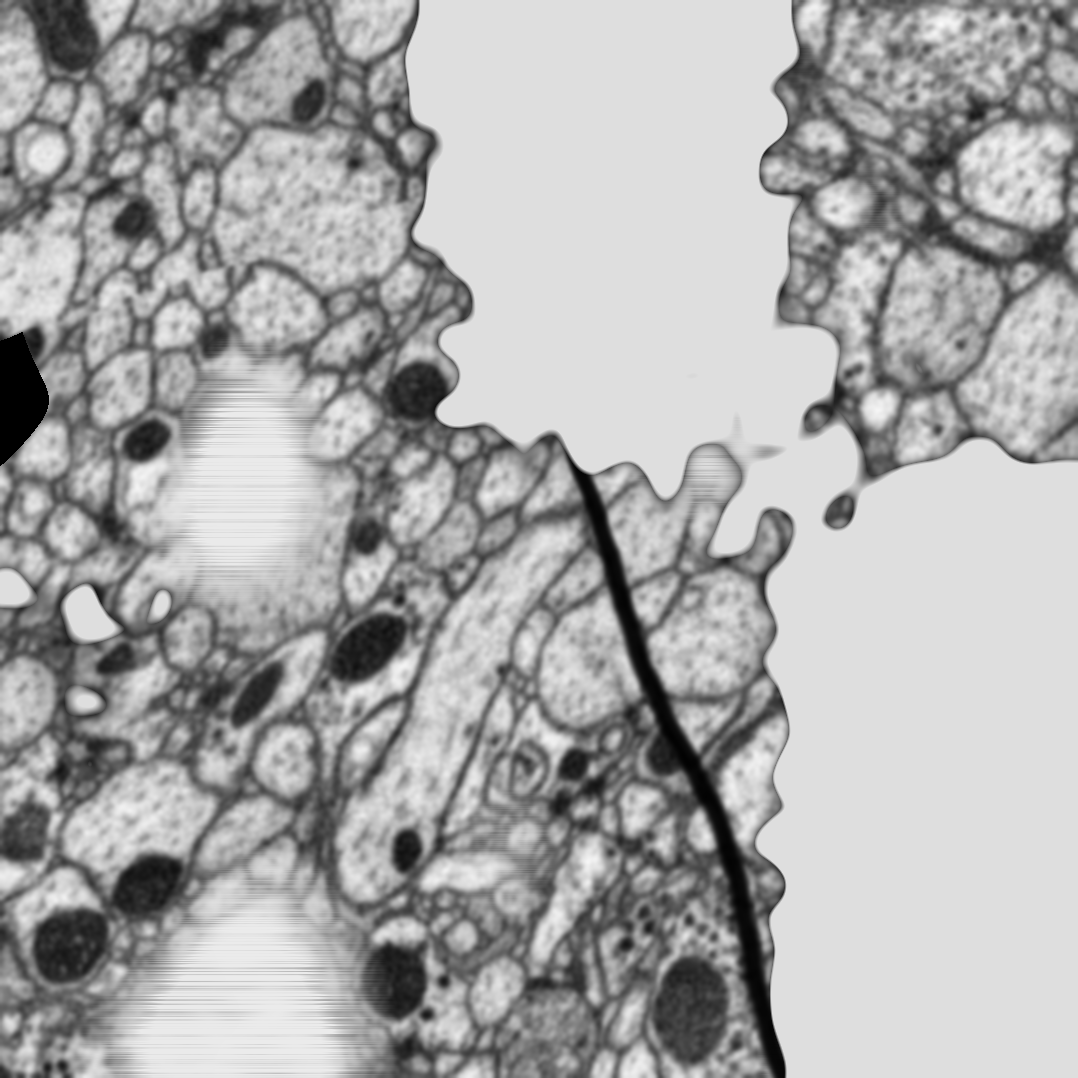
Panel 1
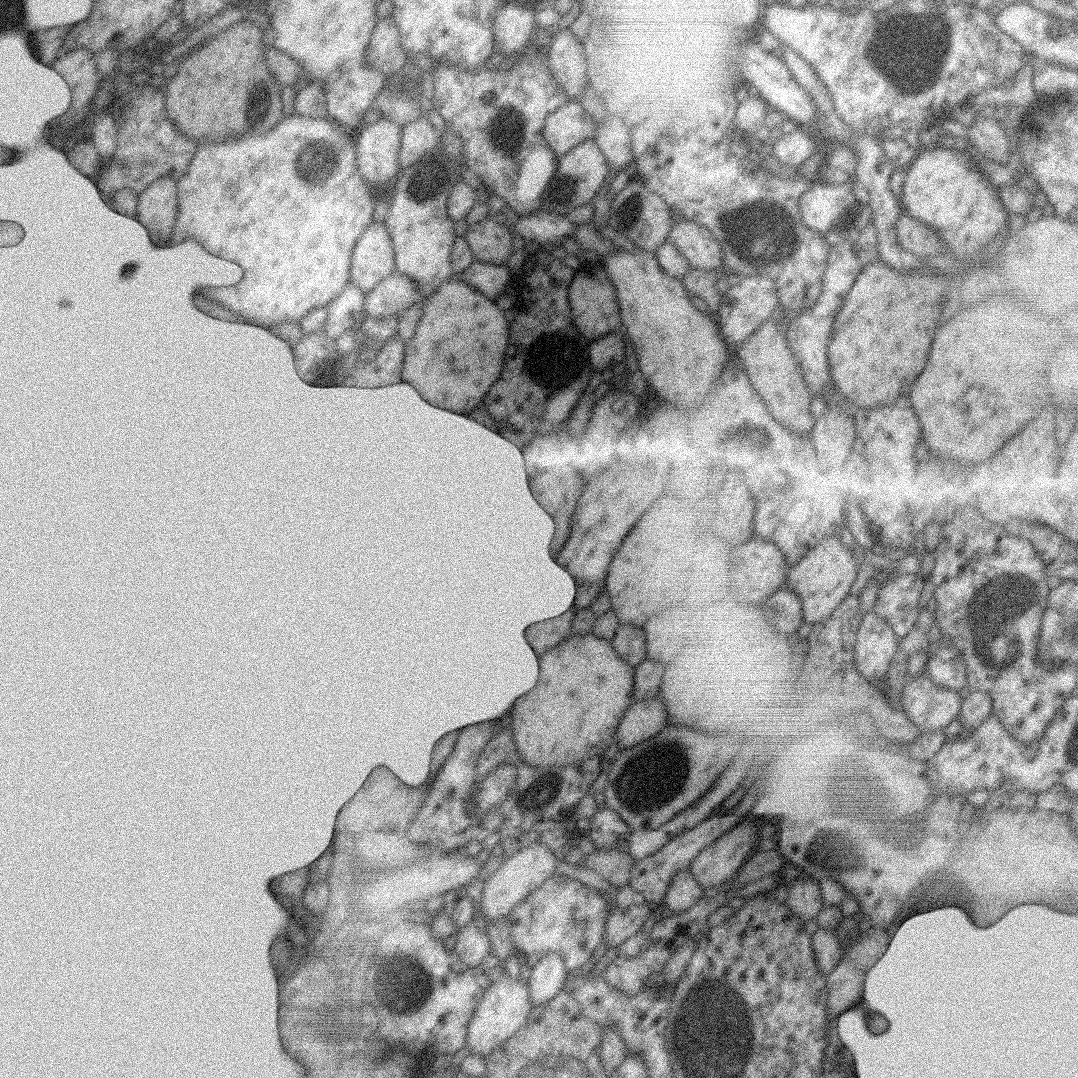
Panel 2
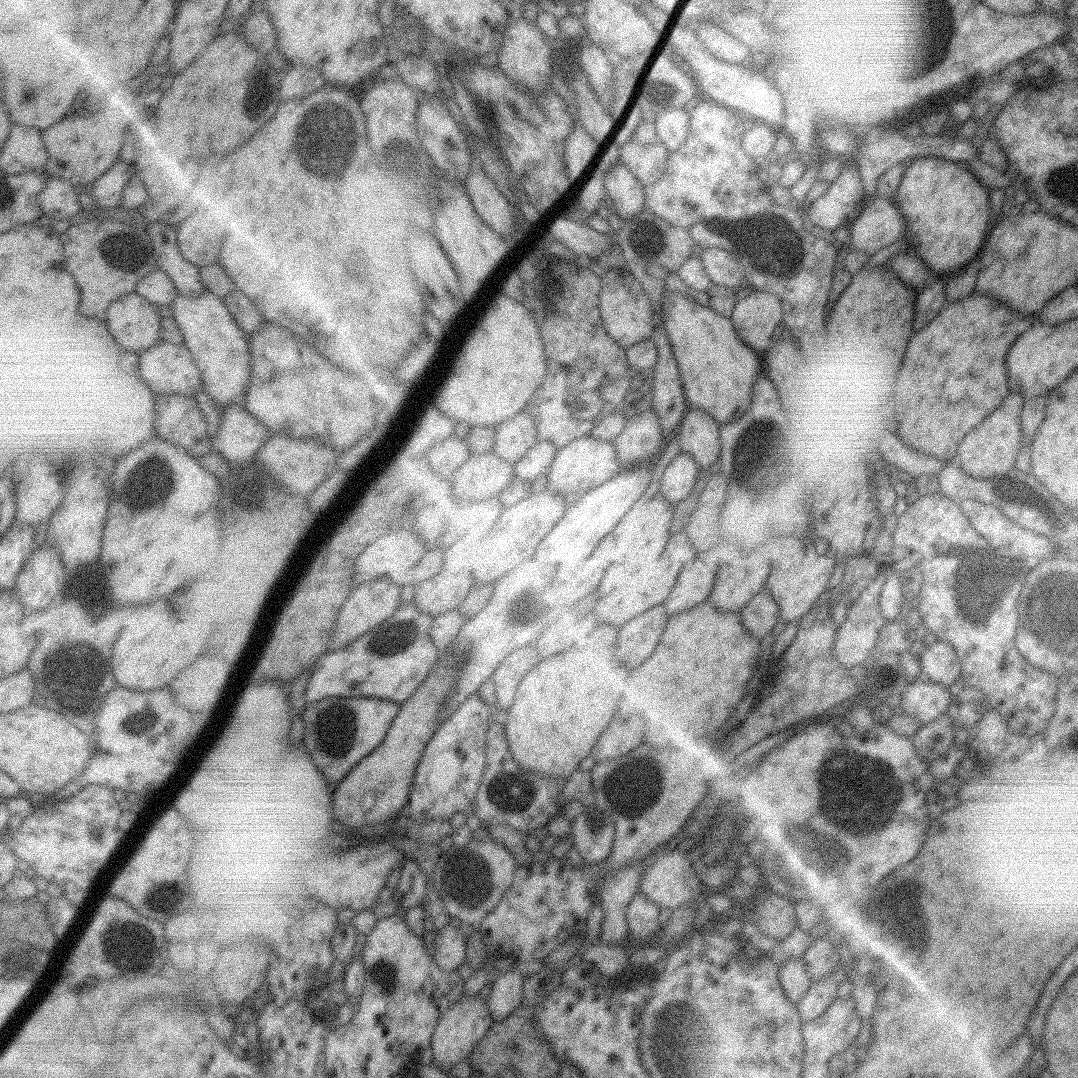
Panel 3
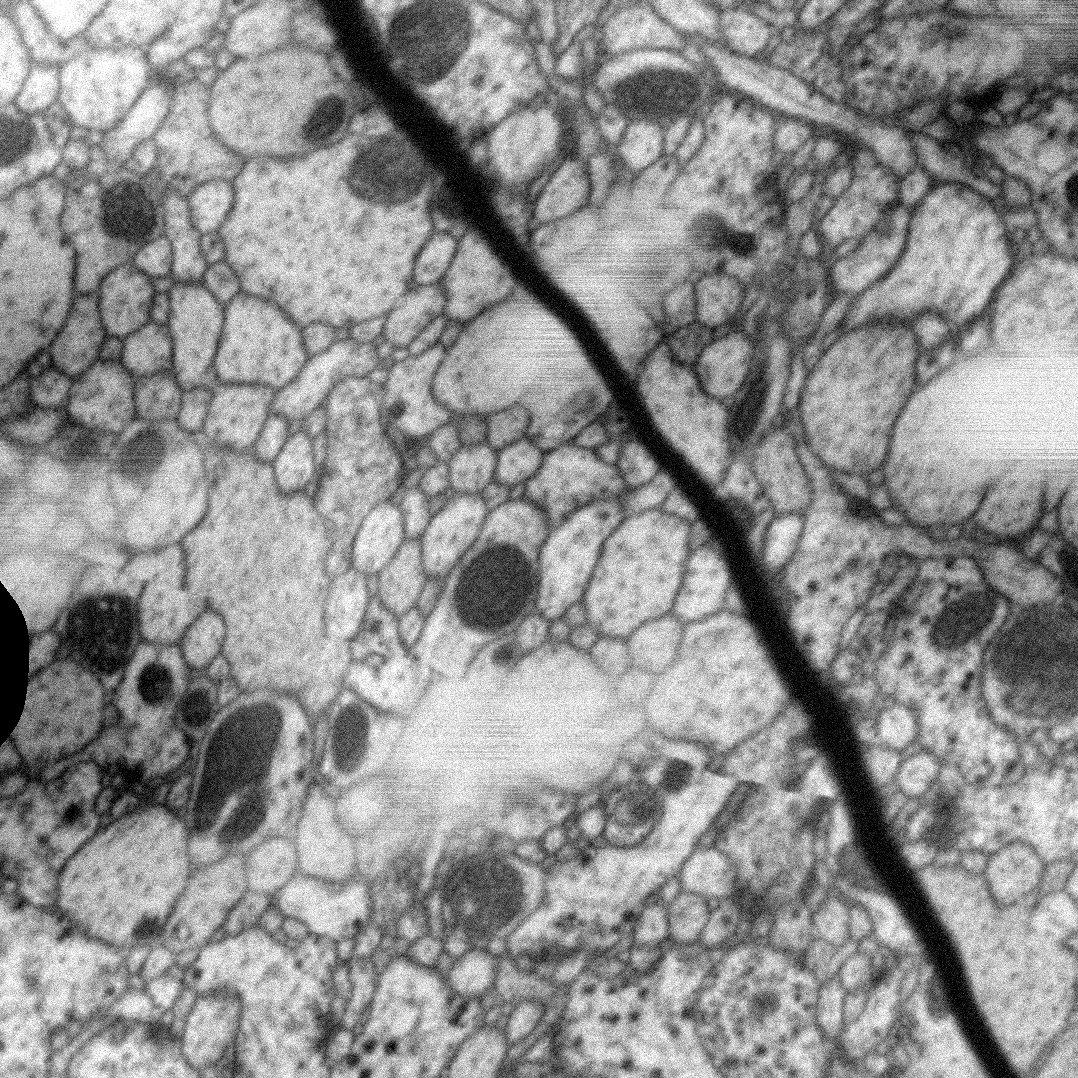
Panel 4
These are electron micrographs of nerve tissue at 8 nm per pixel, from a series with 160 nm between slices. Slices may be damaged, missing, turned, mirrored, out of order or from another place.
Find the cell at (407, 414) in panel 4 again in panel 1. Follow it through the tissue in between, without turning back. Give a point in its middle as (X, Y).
(427, 378)

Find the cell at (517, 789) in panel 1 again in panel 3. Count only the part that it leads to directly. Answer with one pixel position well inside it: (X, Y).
(448, 774)

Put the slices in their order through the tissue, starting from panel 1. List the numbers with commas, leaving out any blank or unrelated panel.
1, 2, 3, 4

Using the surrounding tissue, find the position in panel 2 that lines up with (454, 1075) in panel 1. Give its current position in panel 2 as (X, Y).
(457, 1073)

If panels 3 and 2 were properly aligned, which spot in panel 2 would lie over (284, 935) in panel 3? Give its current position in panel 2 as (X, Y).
(285, 954)

